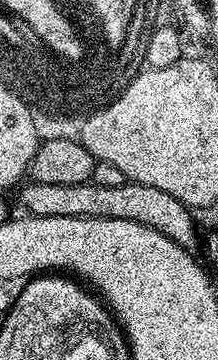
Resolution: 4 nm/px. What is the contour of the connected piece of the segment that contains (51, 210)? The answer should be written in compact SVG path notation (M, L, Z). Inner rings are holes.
M26 182L21 185L22 204L25 211L40 218L61 216L87 216L88 218L120 218L140 222L176 242L181 248L189 249L198 240L194 229L195 213L181 204L172 194L156 190L156 186L144 186L127 182L120 186L98 186L91 182L76 186L51 186L48 182Z

